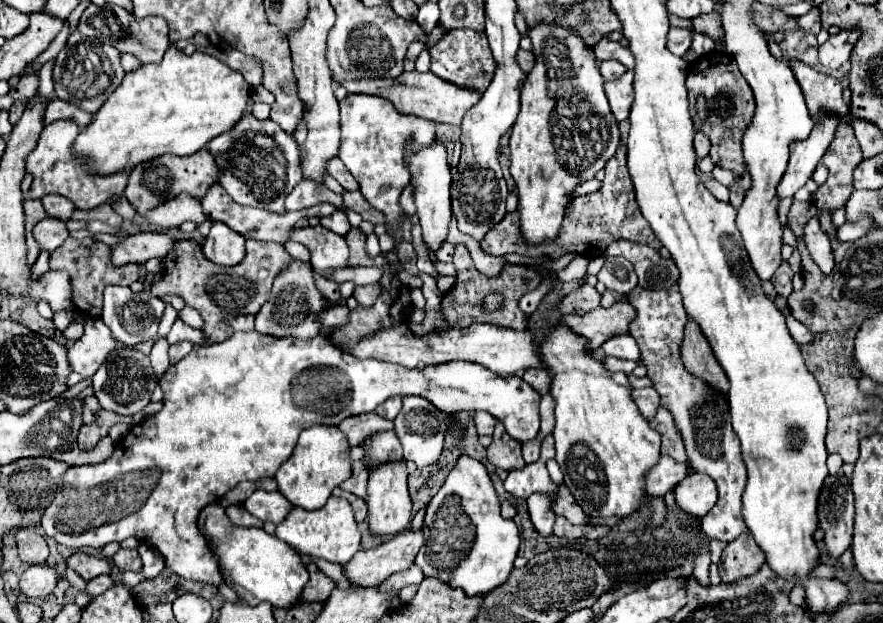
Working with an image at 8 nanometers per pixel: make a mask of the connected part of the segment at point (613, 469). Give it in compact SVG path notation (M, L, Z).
M560 325L552 327L540 343L540 353L546 369L552 373L550 393L556 399L556 461L564 473L564 485L588 517L628 519L630 515L638 513L650 497L646 493L644 479L646 473L660 461L660 433L650 427L650 423L634 405L630 397L632 387L628 383L628 377L624 373L610 373L594 353L586 351L586 341L582 337Z

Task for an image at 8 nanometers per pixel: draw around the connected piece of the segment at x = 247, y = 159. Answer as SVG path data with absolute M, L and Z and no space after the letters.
M244 115L230 133L222 133L222 137L214 137L208 145L210 151L214 151L214 157L220 167L220 185L226 189L226 193L240 205L250 205L250 207L260 207L260 209L270 209L274 213L284 213L284 199L286 195L302 181L302 169L298 165L298 147L294 145L294 137L282 131L274 121L260 121L252 115Z

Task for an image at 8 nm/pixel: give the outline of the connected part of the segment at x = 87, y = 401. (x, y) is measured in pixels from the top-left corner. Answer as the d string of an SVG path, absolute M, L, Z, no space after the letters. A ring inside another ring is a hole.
M88 396L84 398L82 420L84 424L90 424L90 419L95 421L95 413L102 409L98 399L95 396Z

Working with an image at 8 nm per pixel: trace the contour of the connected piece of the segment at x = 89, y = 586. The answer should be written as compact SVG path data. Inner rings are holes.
M102 575L102 577L96 577L96 579L88 581L88 583L86 583L86 591L88 591L92 597L98 597L98 595L102 595L106 589L110 589L110 587L114 587L114 585L116 585L116 581L114 581L110 575Z

